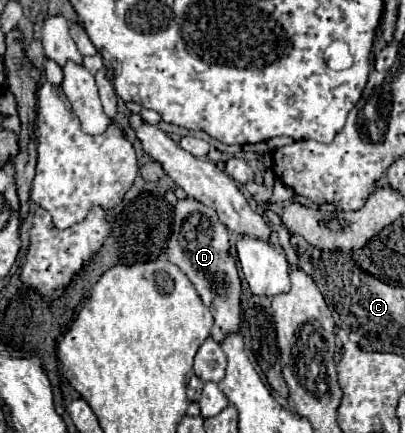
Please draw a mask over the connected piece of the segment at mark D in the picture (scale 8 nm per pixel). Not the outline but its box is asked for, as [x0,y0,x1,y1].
[168,197,240,341]

